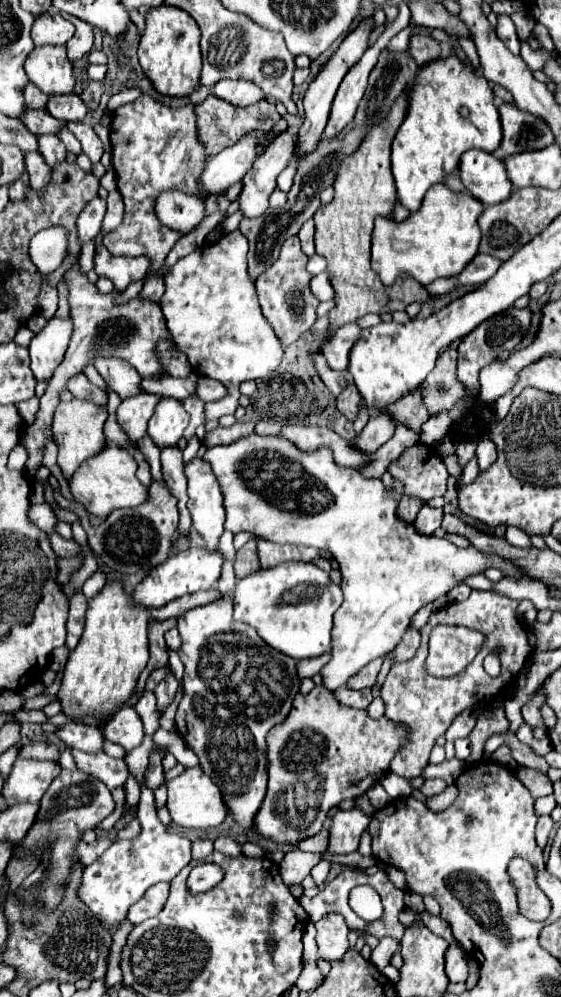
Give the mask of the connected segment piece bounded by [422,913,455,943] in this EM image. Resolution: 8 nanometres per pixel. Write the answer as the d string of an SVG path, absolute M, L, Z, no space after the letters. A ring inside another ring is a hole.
M422 913L422 922L432 933L444 938L448 943L455 940L450 925L440 918L440 916L437 917L428 915L428 913Z

